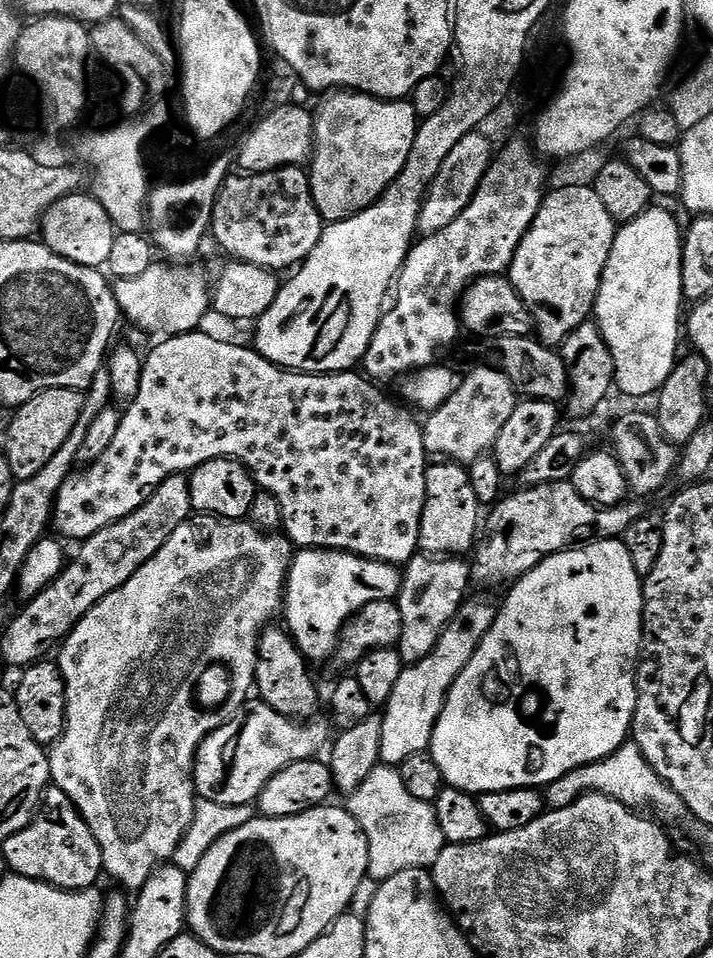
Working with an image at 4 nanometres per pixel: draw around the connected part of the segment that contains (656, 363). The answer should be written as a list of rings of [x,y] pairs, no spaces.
[[[650,206],[638,218],[623,223],[617,229],[593,308],[595,323],[602,330],[602,336],[610,347],[611,358],[614,359],[615,389],[630,398],[644,398],[660,391],[678,363],[678,344],[680,340],[682,342],[682,227],[671,211],[656,207]]]

